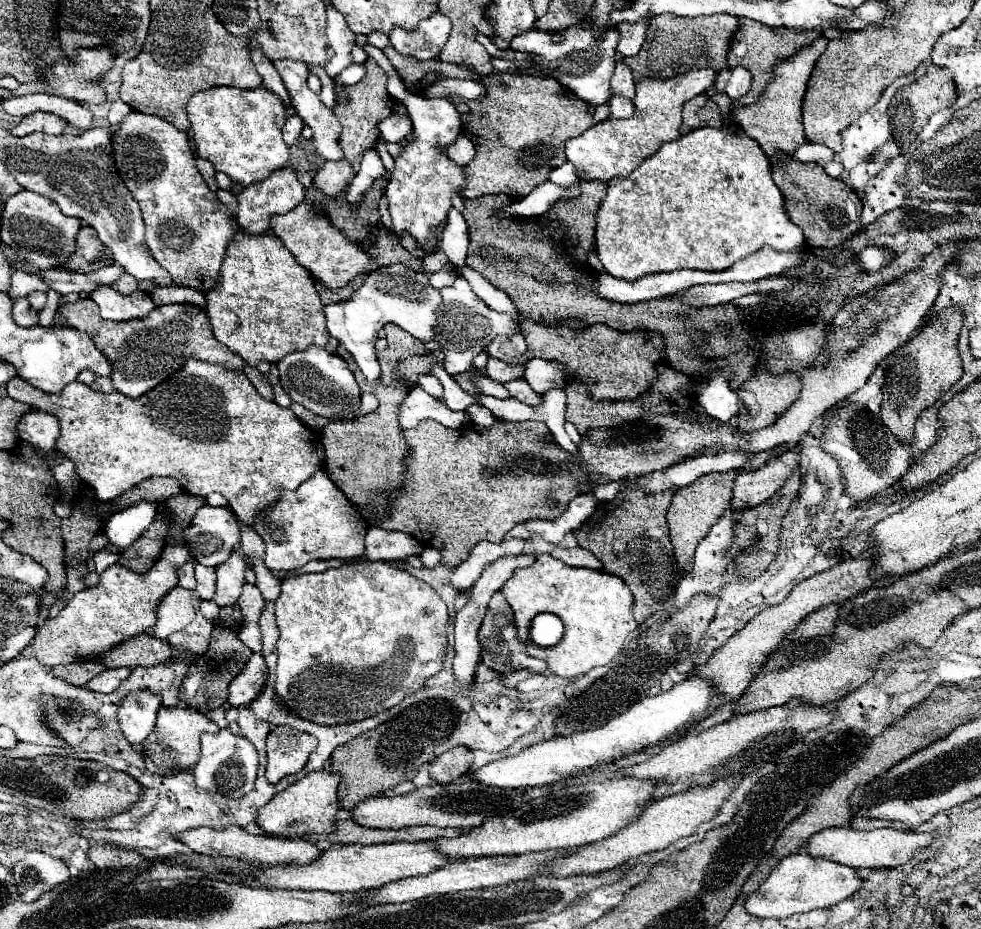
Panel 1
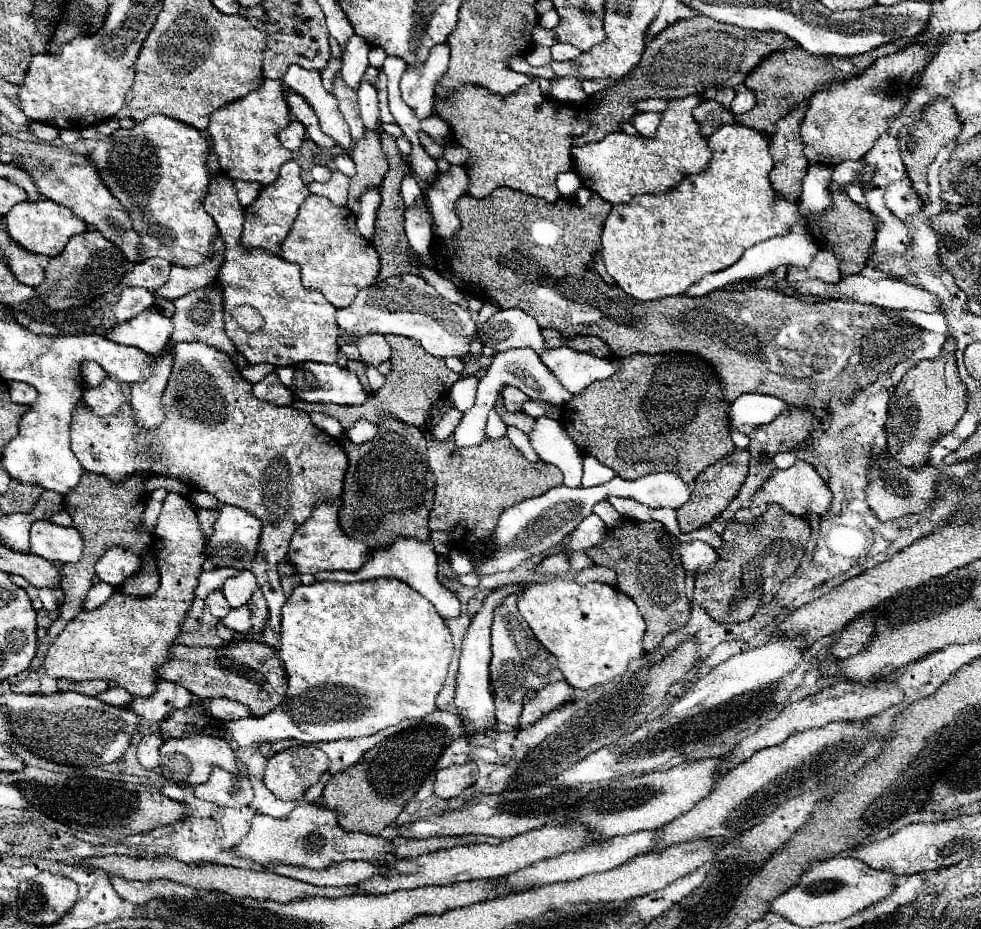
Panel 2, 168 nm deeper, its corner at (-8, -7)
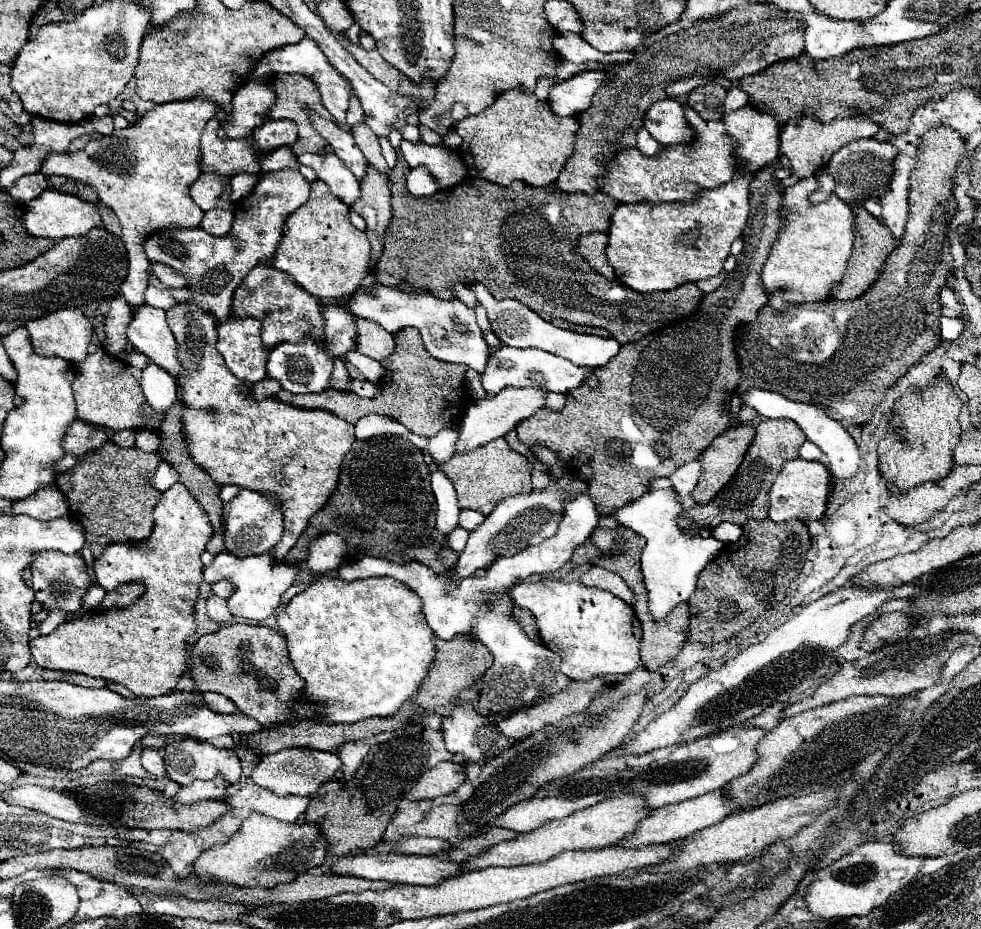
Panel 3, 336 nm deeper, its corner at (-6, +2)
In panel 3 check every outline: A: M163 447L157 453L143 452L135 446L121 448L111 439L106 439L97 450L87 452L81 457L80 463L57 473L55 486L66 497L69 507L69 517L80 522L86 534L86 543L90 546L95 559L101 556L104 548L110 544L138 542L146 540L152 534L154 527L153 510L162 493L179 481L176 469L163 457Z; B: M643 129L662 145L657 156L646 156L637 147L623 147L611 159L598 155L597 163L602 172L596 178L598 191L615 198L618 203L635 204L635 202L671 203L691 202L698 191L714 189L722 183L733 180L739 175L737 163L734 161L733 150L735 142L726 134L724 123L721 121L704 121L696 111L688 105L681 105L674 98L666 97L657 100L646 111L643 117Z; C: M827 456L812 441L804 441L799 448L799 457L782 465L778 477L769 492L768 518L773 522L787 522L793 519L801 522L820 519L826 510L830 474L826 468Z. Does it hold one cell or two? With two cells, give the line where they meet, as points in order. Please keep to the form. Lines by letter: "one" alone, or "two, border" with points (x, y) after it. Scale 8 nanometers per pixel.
A: two, border (157, 453), (160, 460), (150, 483), (161, 493)
B: two, border (682, 105), (681, 108), (685, 120), (692, 128), (692, 139), (681, 144), (662, 145)
C: two, border (798, 457), (817, 460), (825, 464)

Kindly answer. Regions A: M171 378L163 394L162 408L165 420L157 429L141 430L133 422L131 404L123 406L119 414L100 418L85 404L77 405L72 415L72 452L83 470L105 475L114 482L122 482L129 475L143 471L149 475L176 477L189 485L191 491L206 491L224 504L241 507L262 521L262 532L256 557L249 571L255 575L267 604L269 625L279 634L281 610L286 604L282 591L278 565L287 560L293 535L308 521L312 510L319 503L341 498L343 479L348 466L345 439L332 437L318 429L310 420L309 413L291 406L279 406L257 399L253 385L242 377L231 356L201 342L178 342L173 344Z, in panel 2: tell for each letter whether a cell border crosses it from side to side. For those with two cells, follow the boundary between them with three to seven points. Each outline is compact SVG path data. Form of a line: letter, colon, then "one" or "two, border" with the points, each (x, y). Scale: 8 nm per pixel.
A: one

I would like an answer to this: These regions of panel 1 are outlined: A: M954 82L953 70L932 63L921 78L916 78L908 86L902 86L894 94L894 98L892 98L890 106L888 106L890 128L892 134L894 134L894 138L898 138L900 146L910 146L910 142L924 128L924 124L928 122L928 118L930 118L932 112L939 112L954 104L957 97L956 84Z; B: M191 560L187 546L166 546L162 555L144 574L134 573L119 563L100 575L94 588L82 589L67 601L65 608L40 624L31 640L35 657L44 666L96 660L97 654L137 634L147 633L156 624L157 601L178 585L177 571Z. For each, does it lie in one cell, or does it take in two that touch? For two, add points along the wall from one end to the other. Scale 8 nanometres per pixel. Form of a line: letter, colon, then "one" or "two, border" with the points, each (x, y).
A: one
B: one

